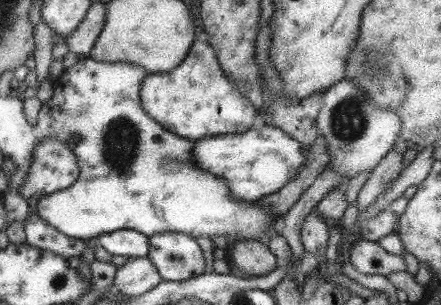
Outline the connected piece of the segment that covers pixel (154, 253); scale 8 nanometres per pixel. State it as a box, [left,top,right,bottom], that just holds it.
[149,232,205,282]

